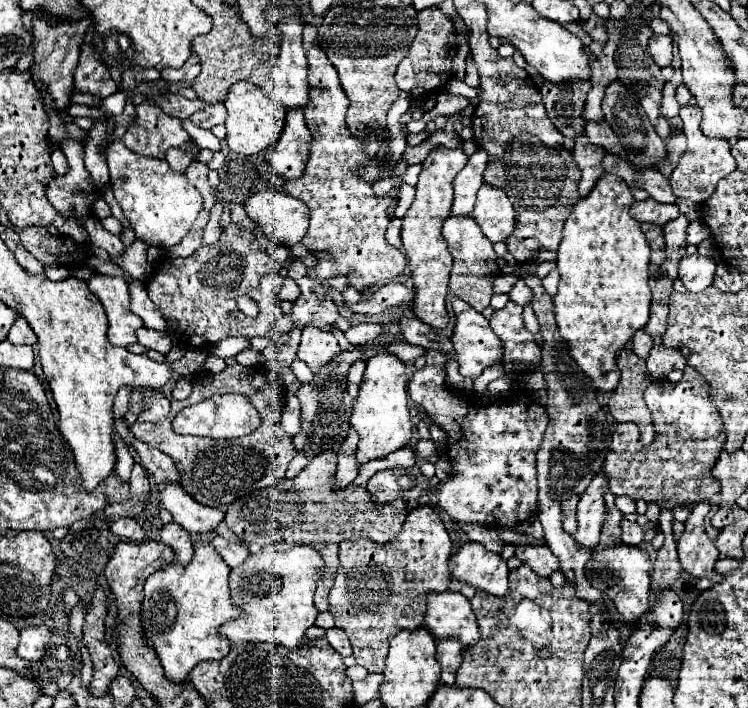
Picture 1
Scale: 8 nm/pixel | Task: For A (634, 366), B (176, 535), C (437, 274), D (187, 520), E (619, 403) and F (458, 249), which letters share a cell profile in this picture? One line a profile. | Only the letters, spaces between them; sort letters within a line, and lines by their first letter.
A E
B
C
D
F

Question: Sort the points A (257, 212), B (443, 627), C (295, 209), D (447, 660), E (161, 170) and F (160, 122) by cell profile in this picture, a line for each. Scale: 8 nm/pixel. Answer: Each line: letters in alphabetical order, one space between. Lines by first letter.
A C
B
D
E
F

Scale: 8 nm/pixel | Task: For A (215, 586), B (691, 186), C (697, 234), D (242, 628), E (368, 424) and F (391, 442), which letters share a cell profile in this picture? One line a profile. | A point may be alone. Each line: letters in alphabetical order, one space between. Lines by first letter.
A
B
C
D
E F

